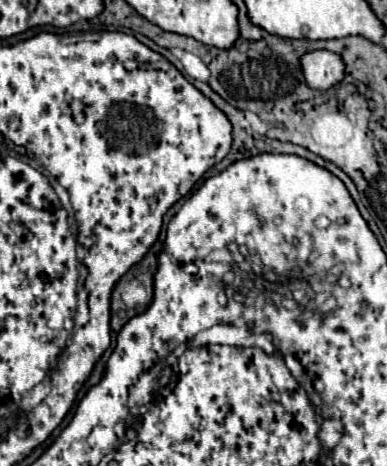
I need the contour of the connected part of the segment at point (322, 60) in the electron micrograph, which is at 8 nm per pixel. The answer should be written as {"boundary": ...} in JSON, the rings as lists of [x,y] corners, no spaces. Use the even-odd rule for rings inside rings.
{"boundary":[[[313,51],[301,57],[301,67],[309,87],[329,89],[343,79],[343,63],[331,51]]]}

